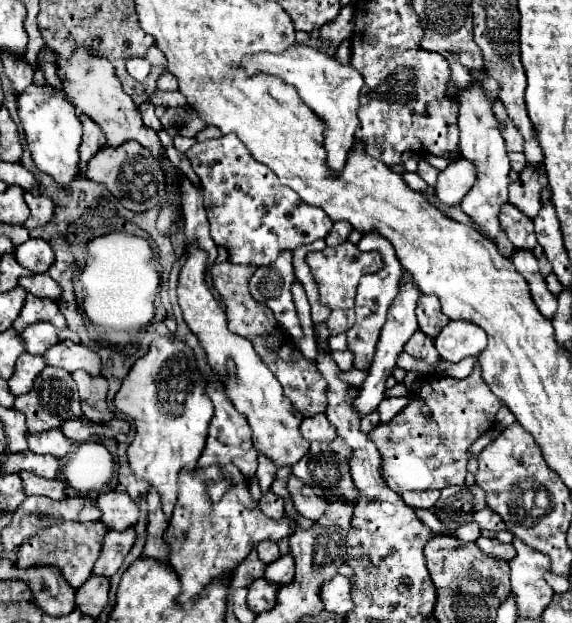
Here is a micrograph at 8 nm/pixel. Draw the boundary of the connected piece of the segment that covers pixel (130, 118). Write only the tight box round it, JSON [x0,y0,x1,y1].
[59,48,165,162]

